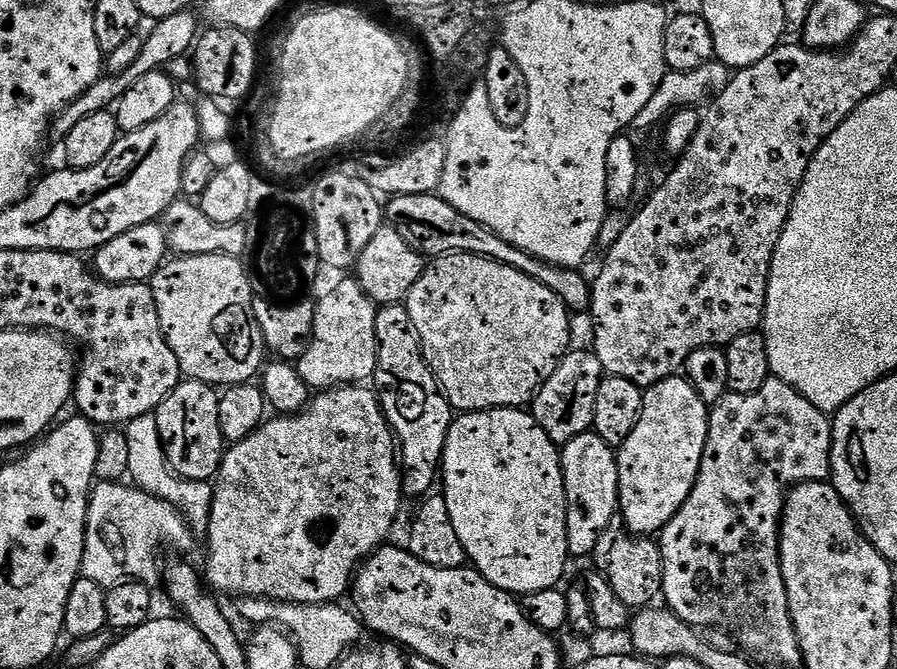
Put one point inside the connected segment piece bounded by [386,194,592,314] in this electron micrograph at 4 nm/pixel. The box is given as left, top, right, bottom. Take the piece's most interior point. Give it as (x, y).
(429, 224)

